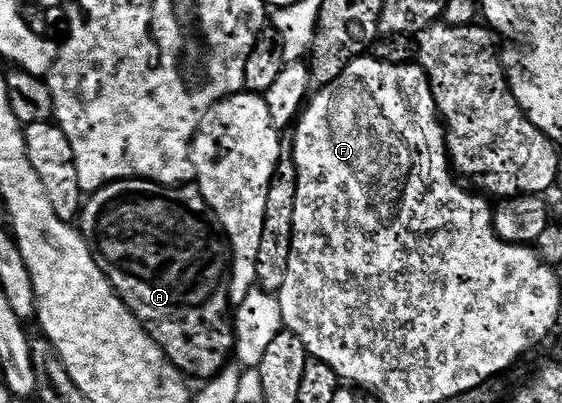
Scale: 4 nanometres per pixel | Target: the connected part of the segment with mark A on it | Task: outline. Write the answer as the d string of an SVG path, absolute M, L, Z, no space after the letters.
M143 178L113 182L85 199L81 222L80 233L96 264L172 365L187 376L217 378L234 354L234 327L228 314L226 318L228 298L223 290L228 278L228 243L197 185L158 186Z

